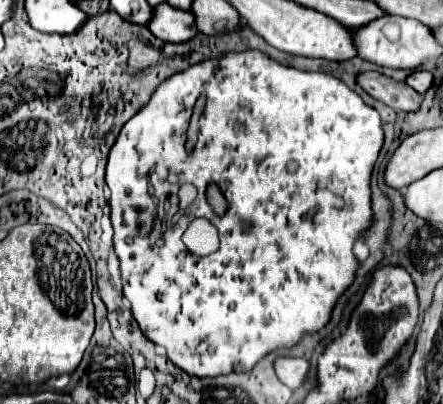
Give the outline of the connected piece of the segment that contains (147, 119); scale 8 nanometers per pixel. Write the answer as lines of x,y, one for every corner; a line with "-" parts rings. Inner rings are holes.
247,49
247,51
239,51
239,53
223,53
221,57
211,57
207,61
199,61
199,63
187,67
181,73
173,73
165,81
161,81
155,87
149,101
145,103
145,107
141,107
139,113
135,113
123,125
121,133
117,135
115,145
109,151
107,173
105,173
105,183
111,191
109,219
113,225
113,251
119,259
119,265
121,265
123,295
131,303
131,313
133,313
135,321
139,323
143,335
149,341
153,341
155,345
163,345
167,349
167,357
173,361
173,365
177,365
185,373
195,375
195,377
217,377
217,375
229,375
233,371
237,371
237,373
251,371
271,351
291,349
297,343
301,343
301,339
305,339
307,335
321,331
329,323
331,311
337,305
337,299
349,289
349,285
353,283
353,279
357,275
357,269
359,269
359,259
353,255
353,241
357,241
373,223
371,173
373,173
373,165
379,157
379,151
383,147
383,139
385,139
383,121
381,121
377,109
365,105
365,101
355,91
351,91
341,79
337,79
329,73
299,71
299,69
293,69
287,65
279,65
267,53
257,51
257,49
-
201,93
205,93
207,105
201,115
199,141
191,149
187,149
187,135
185,133
187,133
187,125
189,125
195,101
-
167,173
177,173
179,183
193,183
197,187
197,199
195,199
195,205
191,207
191,217
205,217
219,229
221,247
213,255
197,257
197,255
189,253
183,243
169,243
169,247
157,247
151,241
154,219
158,216
159,210
163,209
170,192
174,189
174,186
167,181
-
211,183
219,185
219,189
227,201
227,211
223,217
219,217
205,199
205,191
-
318,188
341,195
347,201
347,207
341,210
325,208
325,216
320,214
323,213
320,210
317,213
316,191

